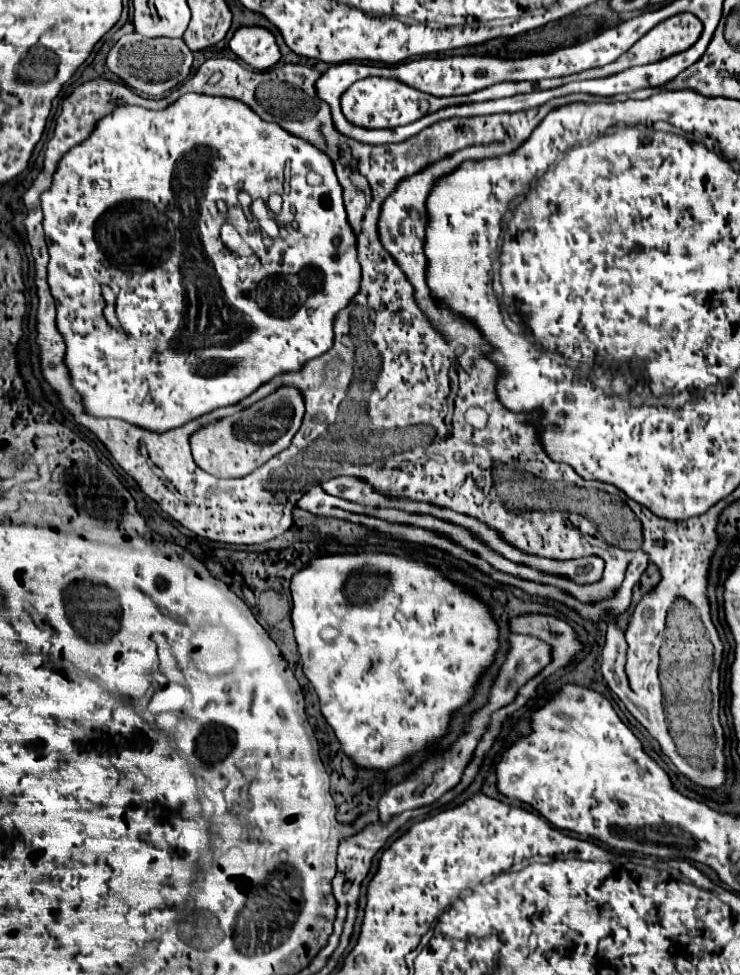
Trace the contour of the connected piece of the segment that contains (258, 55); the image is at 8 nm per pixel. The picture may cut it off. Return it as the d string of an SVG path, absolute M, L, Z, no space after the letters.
M240 27L230 39L230 49L258 71L272 67L280 59L276 39L264 27Z

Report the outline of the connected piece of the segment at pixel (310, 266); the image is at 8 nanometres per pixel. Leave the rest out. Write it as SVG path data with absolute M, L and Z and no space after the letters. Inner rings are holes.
M186 93L186 95L184 95L184 97L180 97L180 99L178 99L178 101L174 101L174 103L172 103L172 105L170 105L170 107L166 107L166 109L164 109L164 111L148 111L148 109L144 109L144 107L132 107L132 105L126 105L126 107L118 107L118 109L114 109L114 111L112 111L112 113L110 113L110 115L106 115L106 117L104 117L104 119L100 119L100 121L98 121L98 125L96 125L96 129L94 129L94 131L92 131L92 135L90 135L90 137L88 137L88 139L86 139L86 141L82 141L82 143L80 143L80 145L76 145L76 147L72 147L72 151L68 151L68 153L66 153L66 155L64 155L64 157L62 157L62 161L60 161L60 165L58 165L58 169L56 169L56 173L54 173L54 181L52 181L52 183L54 183L54 185L52 185L52 187L50 187L50 189L48 189L48 191L46 191L46 193L42 193L42 211L44 211L44 221L42 221L42 225L44 225L44 231L46 231L46 241L48 241L48 251L50 251L50 265L48 265L48 283L50 283L50 289L52 289L52 297L54 297L54 299L56 299L56 309L58 309L58 317L56 317L56 323L58 323L58 331L60 331L60 333L62 333L62 337L64 337L64 341L66 341L66 365L68 365L68 369L70 369L70 375L72 375L72 385L74 385L74 387L76 387L76 391L78 391L78 393L80 393L80 395L82 395L82 399L84 399L84 407L86 407L86 411L88 411L88 413L90 413L90 415L94 415L94 417L116 417L116 419L122 419L122 421L128 421L128 423L132 423L132 425L138 425L138 427L142 427L142 429L150 429L150 431L156 431L156 433L164 433L164 431L170 431L170 429L174 429L174 427L180 427L180 425L184 425L184 423L188 423L188 421L190 421L190 419L194 419L194 417L200 417L200 415L204 415L204 413L208 413L208 411L214 411L214 409L218 409L218 407L226 407L226 405L234 405L234 403L238 403L238 401L242 401L242 399L244 399L244 397L248 397L248 395L250 395L250 393L254 393L254 391L256 391L256 389L258 389L258 387L260 387L260 385L262 385L262 383L266 383L266 381L268 381L268 379L272 379L272 377L274 377L274 375L278 375L278 373L286 373L286 371L296 371L296 369L300 369L300 367L302 367L302 365L304 365L304 363L306 363L306 361L310 361L310 359L314 359L314 357L318 357L318 355L322 355L322 353L326 353L326 351L328 351L328 349L330 349L330 347L332 347L332 341L334 341L334 331L332 331L332 325L334 325L334 317L336 317L336 313L338 313L338 311L340 311L340 309L344 309L344 307L346 307L346 305L348 305L348 303L350 303L350 299L352 299L352 297L354 297L354 295L356 295L356 293L358 293L358 285L360 285L360 263L358 263L358 259L356 259L356 235L354 235L354 233L352 233L352 227L350 227L350 225L348 225L348 219L346 219L346 209L344 209L344 201L342 201L342 187L340 187L340 183L338 183L338 179L336 179L336 173L334 173L334 167L332 167L332 161L330 161L330 157L328 157L328 155L326 155L326 153L322 153L322 151L318 151L318 149L316 149L316 147L314 147L314 145L312 145L312 143L308 143L308 141L304 141L304 139L300 139L300 137L294 137L294 135L290 135L290 133L288 133L288 131L284 131L284 129L282 129L282 127L280 127L280 125L276 125L276 123L268 123L268 121L264 121L264 119L260 119L260 117L258 117L258 115L256 115L256 113L254 113L254 111L252 111L252 109L248 109L248 105L244 105L244 103L242 103L242 101L236 101L236 99L228 99L228 97L210 97L210 95L200 95L200 93ZM286 171L288 171L288 175L290 175L290 193L288 193L288 195L290 195L290 201L292 201L292 207L294 207L294 221L296 221L296 225L298 225L298 227L296 227L296 231L298 231L298 233L300 233L300 239L302 239L302 243L294 243L294 245L290 245L290 247L292 247L292 251L294 251L294 253L290 253L290 255L294 255L294 259L286 259L286 261L282 261L282 249L280 249L280 243L274 243L274 249L264 249L264 243L262 243L262 239L260 239L260 227L258 227L258 221L256 221L256 217L254 217L254 215L248 215L248 217L246 217L246 215L244 215L244 217L240 217L240 219L242 219L242 223L244 223L244 225L242 225L242 227L236 227L236 229L240 229L240 235L242 235L242 237L244 237L244 241L248 241L248 245L250 245L250 247L252 247L252 251L254 251L254 253L252 253L252 257L240 257L240 255L236 255L236 253L232 253L232 251L228 251L228 249L226 249L226 245L222 245L222 239L220 239L220 227L222 227L222 223L224 223L224 219L222 219L222 215L220 215L220 211L218 211L218 209L216 209L216 201L218 201L218 199L224 199L224 203L226 203L226 205L228 205L228 207L234 207L234 209L232 209L232 213L234 213L234 217L232 217L232 221L234 221L234 223L236 223L236 221L240 221L240 219L238 219L238 215L240 215L240 209L238 209L238 207L240 207L240 205L238 205L238 197L236 197L236 195L238 195L238 191L236 191L236 183L242 183L242 185L244 185L244 189L246 189L246 193L248 193L248 195L250 195L250 197L252 197L252 199L268 199L268 195L272 195L272 193L274 193L274 191L276 191L276 189L278 189L278 187L282 187L282 177L284 177L284 175L286 175ZM308 173L316 173L316 175L320 175L320 177L322 177L322 183L320 183L320 185L316 185L316 187L312 187L312 185L308 185L308 181L306 181L306 179L308 179ZM102 285L108 285L108 287L112 287L112 291L114 291L114 295L116 295L116 315L118 315L118 319L120 319L120 323L122 323L122 327L124 327L124 331L126 331L126 333L120 333L120 331L114 331L114 329L112 329L112 327L110 327L110 325L108 325L108 323L106 323L106 319L104 319L104 315L102 315L102 309L104 309L104 297L102 297L102 291L100 291L100 287L102 287ZM196 355L198 355L198 363L190 363L190 357L196 357Z

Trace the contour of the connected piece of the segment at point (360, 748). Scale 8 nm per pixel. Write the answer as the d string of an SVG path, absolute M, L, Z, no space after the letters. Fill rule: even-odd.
M388 553L326 555L326 557L312 559L308 567L300 569L292 577L292 623L296 631L300 659L304 663L304 673L314 685L318 697L322 699L322 715L334 727L336 737L342 743L343 752L348 757L352 757L360 767L372 767L372 769L390 769L402 763L408 755L426 749L430 741L440 739L446 733L446 727L450 723L450 713L456 707L462 707L470 699L478 677L492 663L494 653L498 649L498 625L494 623L488 607L482 601L472 597L466 589L444 579L444 575L436 571L432 565L422 563L418 559L396 557ZM324 627L338 629L338 637L334 641L324 641L320 637L320 629Z

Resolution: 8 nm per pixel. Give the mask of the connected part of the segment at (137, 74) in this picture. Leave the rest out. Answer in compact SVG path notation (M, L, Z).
M138 33L124 35L120 37L114 47L110 49L106 57L106 67L120 77L128 87L140 91L146 97L162 97L164 93L172 91L178 87L190 73L192 67L192 51L184 45L182 39L168 39L168 37L158 37L158 39L148 39Z

